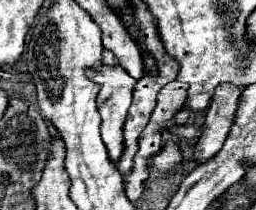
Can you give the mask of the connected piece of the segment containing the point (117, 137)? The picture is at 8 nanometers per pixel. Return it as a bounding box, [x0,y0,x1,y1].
[93,65,135,163]

